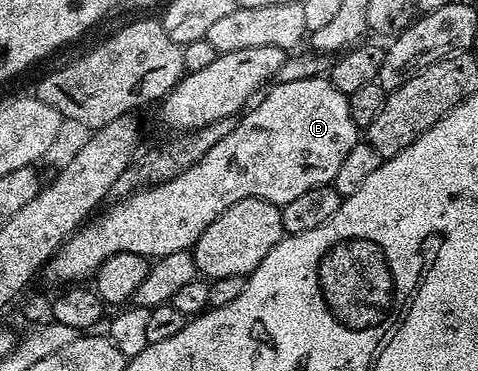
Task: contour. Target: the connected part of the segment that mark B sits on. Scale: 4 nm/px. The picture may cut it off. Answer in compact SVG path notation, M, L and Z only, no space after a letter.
M327 76L292 82L276 81L254 103L255 110L248 109L236 121L233 132L217 140L217 144L213 144L213 148L209 148L209 152L205 152L205 156L201 156L197 164L173 176L171 180L158 182L155 186L145 186L142 190L115 200L119 202L112 201L98 217L80 226L47 261L45 275L51 282L83 284L94 279L101 264L105 264L105 260L109 260L109 256L114 254L133 252L142 258L154 260L169 256L169 252L191 250L201 232L205 232L205 228L209 228L209 224L213 224L213 220L217 220L221 212L241 200L260 198L282 208L289 204L289 200L309 192L309 188L332 185L337 176L337 168L341 168L341 160L345 160L347 153L361 138L360 127L355 125L347 100L348 95L337 92Z

